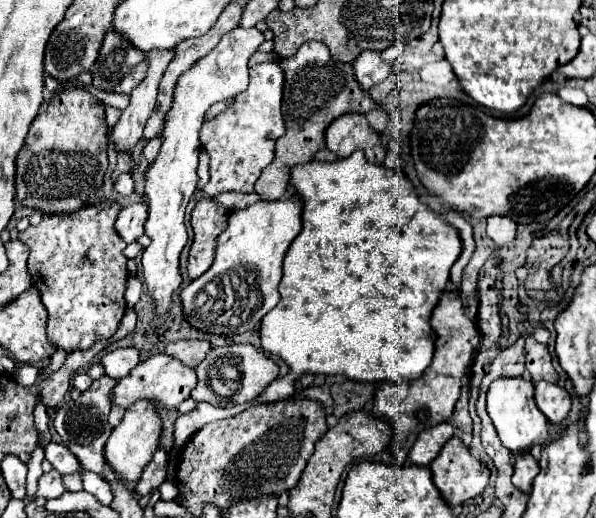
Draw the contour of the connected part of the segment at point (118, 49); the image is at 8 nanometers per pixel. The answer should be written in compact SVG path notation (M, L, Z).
M110 28L106 32L100 56L90 70L94 78L92 84L102 88L104 92L112 92L118 80L122 80L122 76L142 60L144 60L144 52L134 48L130 40L118 36L118 32Z

